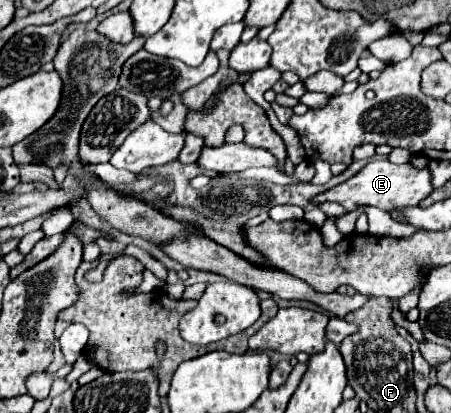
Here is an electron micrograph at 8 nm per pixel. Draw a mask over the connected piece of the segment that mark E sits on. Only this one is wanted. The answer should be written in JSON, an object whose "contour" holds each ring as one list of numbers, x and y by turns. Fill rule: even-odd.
{"contour":[[388,159,384,161,370,161,358,175,348,179,346,183,320,193,312,203,322,203,322,201,336,201,340,203,346,211,356,209,358,205,372,205,380,209,394,209,394,207,404,207,404,205,418,205,422,199,426,199,434,191,432,185,432,173,430,165,426,167,416,167,412,163,402,163,396,165]]}

